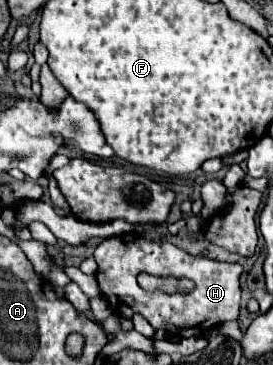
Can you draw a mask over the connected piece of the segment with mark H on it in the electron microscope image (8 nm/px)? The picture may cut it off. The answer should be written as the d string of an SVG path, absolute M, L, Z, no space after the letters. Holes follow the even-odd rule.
M132 232L102 240L94 252L94 258L98 262L96 278L100 284L100 292L120 316L132 316L134 312L138 312L152 324L152 328L162 328L168 334L176 334L182 338L208 336L214 326L228 320L238 320L242 274L240 264L218 262L204 256L190 256L188 252L168 242L152 242ZM140 272L148 272L160 278L188 278L194 282L194 290L188 294L164 294L160 290L146 292L136 280Z

